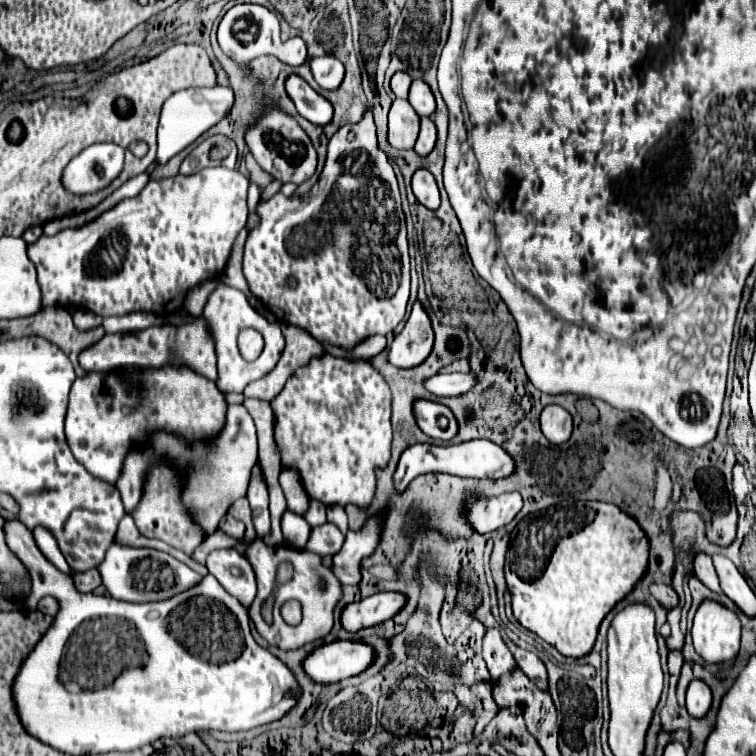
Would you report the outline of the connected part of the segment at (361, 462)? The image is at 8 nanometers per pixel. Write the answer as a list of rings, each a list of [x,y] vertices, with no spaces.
[[[333,355],[313,357],[299,367],[271,401],[275,413],[275,443],[283,469],[295,469],[303,489],[323,505],[357,505],[367,509],[375,497],[375,469],[387,467],[391,459],[391,389],[383,375],[367,359],[345,359]]]

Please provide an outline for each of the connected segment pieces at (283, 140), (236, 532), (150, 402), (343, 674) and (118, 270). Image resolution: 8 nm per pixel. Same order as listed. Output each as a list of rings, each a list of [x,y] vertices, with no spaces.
[[[271,109],[263,119],[259,119],[245,135],[245,141],[259,163],[259,167],[273,175],[273,179],[279,179],[281,183],[295,183],[301,185],[305,179],[313,177],[317,167],[317,153],[311,145],[311,139],[307,133],[301,131],[299,123],[285,115],[279,109]]]
[[[225,513],[223,519],[219,521],[219,529],[221,529],[223,533],[227,533],[229,537],[233,537],[233,539],[241,539],[241,537],[245,535],[245,525],[243,525],[239,519],[231,517],[229,513]]]
[[[167,363],[157,369],[125,367],[79,377],[69,393],[65,419],[67,443],[75,459],[97,479],[117,483],[125,455],[137,443],[143,445],[153,433],[165,431],[187,441],[211,441],[225,425],[227,401],[211,379],[205,379],[187,365]]]
[[[333,641],[303,659],[303,671],[315,683],[339,683],[359,675],[373,663],[373,649],[361,641]]]
[[[209,167],[209,169],[203,169],[203,171],[199,171],[195,175],[187,175],[187,177],[185,175],[175,175],[175,177],[165,177],[165,179],[159,179],[159,181],[151,179],[151,183],[147,183],[147,187],[143,187],[143,191],[137,197],[119,201],[115,207],[101,213],[91,223],[85,223],[81,227],[67,227],[67,229],[59,231],[57,235],[51,235],[51,237],[43,233],[35,243],[27,245],[27,255],[35,263],[35,269],[37,269],[37,279],[39,279],[41,295],[43,295],[43,299],[41,299],[43,307],[51,307],[51,305],[85,307],[85,309],[93,311],[95,315],[101,315],[101,317],[127,315],[127,313],[133,313],[133,311],[149,311],[149,313],[165,315],[167,309],[169,309],[169,313],[181,309],[187,291],[191,291],[195,285],[199,285],[203,281],[221,277],[221,273],[225,269],[225,263],[229,259],[231,247],[235,243],[235,237],[245,227],[245,221],[247,221],[247,213],[249,213],[249,209],[247,209],[247,187],[249,187],[249,179],[245,175],[241,175],[237,169],[225,169],[225,167]]]

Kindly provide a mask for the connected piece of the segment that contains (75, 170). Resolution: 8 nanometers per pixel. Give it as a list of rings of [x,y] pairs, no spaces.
[[[97,143],[81,151],[65,169],[63,185],[71,193],[93,193],[107,187],[123,169],[123,149],[115,143]]]

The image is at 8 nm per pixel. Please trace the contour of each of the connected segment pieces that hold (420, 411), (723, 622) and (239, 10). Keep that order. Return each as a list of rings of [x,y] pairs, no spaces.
[[[415,399],[413,401],[413,415],[415,415],[419,429],[433,439],[449,441],[457,431],[457,421],[455,421],[453,413],[437,401]]]
[[[703,599],[695,613],[691,635],[695,651],[707,663],[721,663],[737,655],[741,623],[725,605],[713,599]]]
[[[255,3],[233,5],[219,23],[217,39],[219,39],[223,53],[235,61],[251,61],[251,59],[259,57],[261,53],[271,53],[271,49],[279,49],[283,43],[279,39],[279,19],[275,17],[275,13],[271,13],[267,7],[255,5]]]

